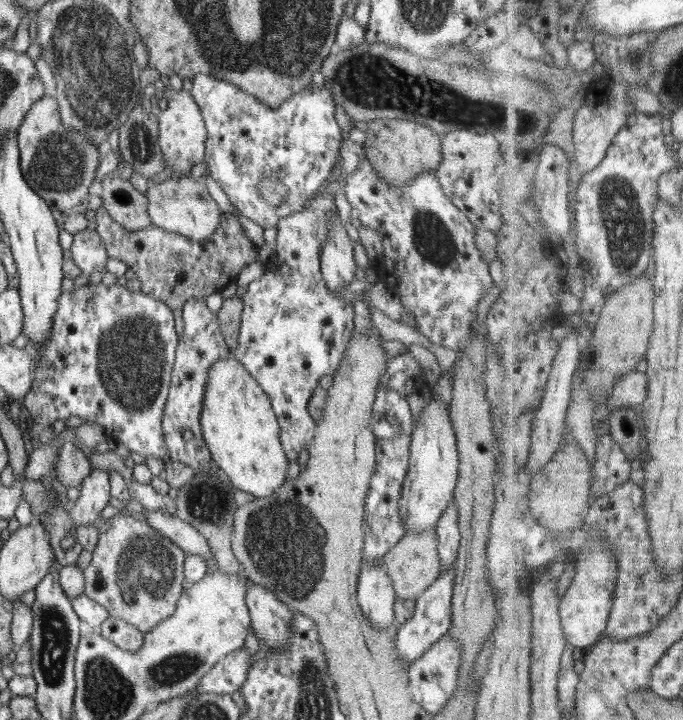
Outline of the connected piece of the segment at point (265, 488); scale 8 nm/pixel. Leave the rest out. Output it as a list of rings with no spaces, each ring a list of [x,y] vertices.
[[[234,354],[216,361],[207,372],[206,390],[200,413],[203,439],[211,452],[211,459],[218,464],[234,488],[242,490],[251,498],[271,495],[286,480],[289,460],[280,442],[280,429],[268,395],[258,381],[245,369]]]

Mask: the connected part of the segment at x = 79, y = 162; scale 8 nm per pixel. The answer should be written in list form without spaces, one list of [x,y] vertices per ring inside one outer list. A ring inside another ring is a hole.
[[[40,98],[24,116],[18,128],[20,166],[24,180],[43,198],[51,211],[68,212],[87,202],[88,188],[95,180],[104,151],[98,150],[88,135],[63,126],[54,98]]]

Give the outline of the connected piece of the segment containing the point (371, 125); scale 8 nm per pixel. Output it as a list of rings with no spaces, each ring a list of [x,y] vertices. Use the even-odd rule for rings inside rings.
[[[376,119],[368,122],[366,141],[362,144],[366,158],[384,179],[404,185],[415,174],[432,170],[436,172],[442,160],[440,134],[429,126],[403,119]]]

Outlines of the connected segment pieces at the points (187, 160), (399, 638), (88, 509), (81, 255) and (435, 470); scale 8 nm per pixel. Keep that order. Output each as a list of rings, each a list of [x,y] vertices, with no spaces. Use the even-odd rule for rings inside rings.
[[[166,89],[164,96],[168,96],[168,109],[162,111],[158,122],[160,151],[164,155],[165,168],[170,168],[174,172],[173,178],[190,176],[192,168],[205,160],[207,129],[204,118],[190,92],[184,89],[180,91]]]
[[[456,562],[450,565],[448,571],[444,571],[438,579],[415,601],[414,615],[406,623],[402,623],[395,636],[395,645],[399,650],[401,660],[410,663],[420,658],[427,650],[448,633],[451,626],[451,601],[454,596],[454,575]]]
[[[92,469],[81,482],[80,496],[70,505],[69,517],[78,527],[98,526],[106,505],[113,503],[108,484],[108,471]]]
[[[89,227],[73,235],[71,253],[76,266],[89,275],[92,272],[104,272],[110,257],[97,230]]]
[[[441,398],[432,399],[424,407],[420,423],[410,433],[409,467],[399,498],[399,517],[407,532],[435,530],[438,519],[453,500],[460,460],[449,406]]]

